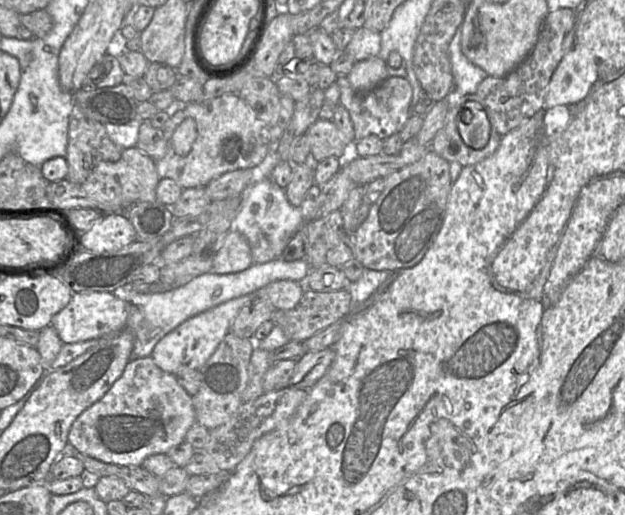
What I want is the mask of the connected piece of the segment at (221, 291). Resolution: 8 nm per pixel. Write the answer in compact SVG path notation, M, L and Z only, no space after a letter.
M275 259L266 263L253 263L248 269L237 273L221 275L210 271L181 287L163 293L146 294L137 292L128 285L121 286L113 294L130 305L126 329L134 338L131 359L151 357L154 347L163 337L200 313L231 299L253 294L274 281L301 282L308 272L307 259L290 262Z

